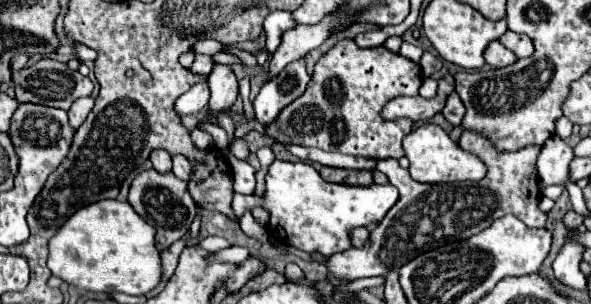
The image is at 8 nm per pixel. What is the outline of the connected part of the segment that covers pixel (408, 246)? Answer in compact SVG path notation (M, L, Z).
M463 131L459 137L459 147L469 151L469 153L479 155L483 159L483 163L487 165L487 175L479 183L437 183L437 185L419 183L419 181L411 179L409 171L401 169L401 165L395 159L377 161L377 169L381 173L385 173L389 183L393 183L399 189L399 193L401 193L399 203L395 203L395 207L391 207L391 211L387 211L383 221L369 233L369 239L365 241L363 247L349 247L347 251L335 253L327 261L329 271L335 277L345 277L349 281L361 279L361 277L387 275L391 269L403 267L405 263L409 263L419 253L435 249L435 247L445 245L449 241L467 239L467 237L487 229L495 219L501 219L505 215L515 215L529 227L545 227L547 213L543 213L539 209L541 191L539 191L539 177L537 177L537 155L541 151L541 145L529 145L529 147L519 149L519 151L497 151L493 141L487 139L485 135L481 135L477 131Z

